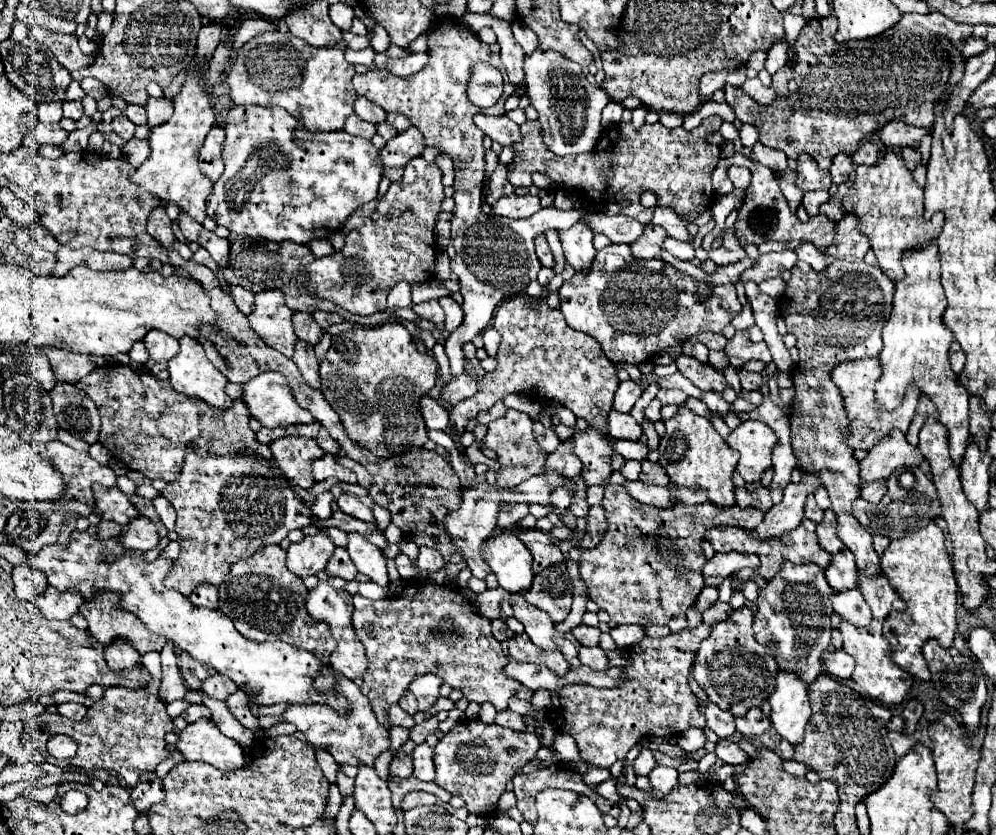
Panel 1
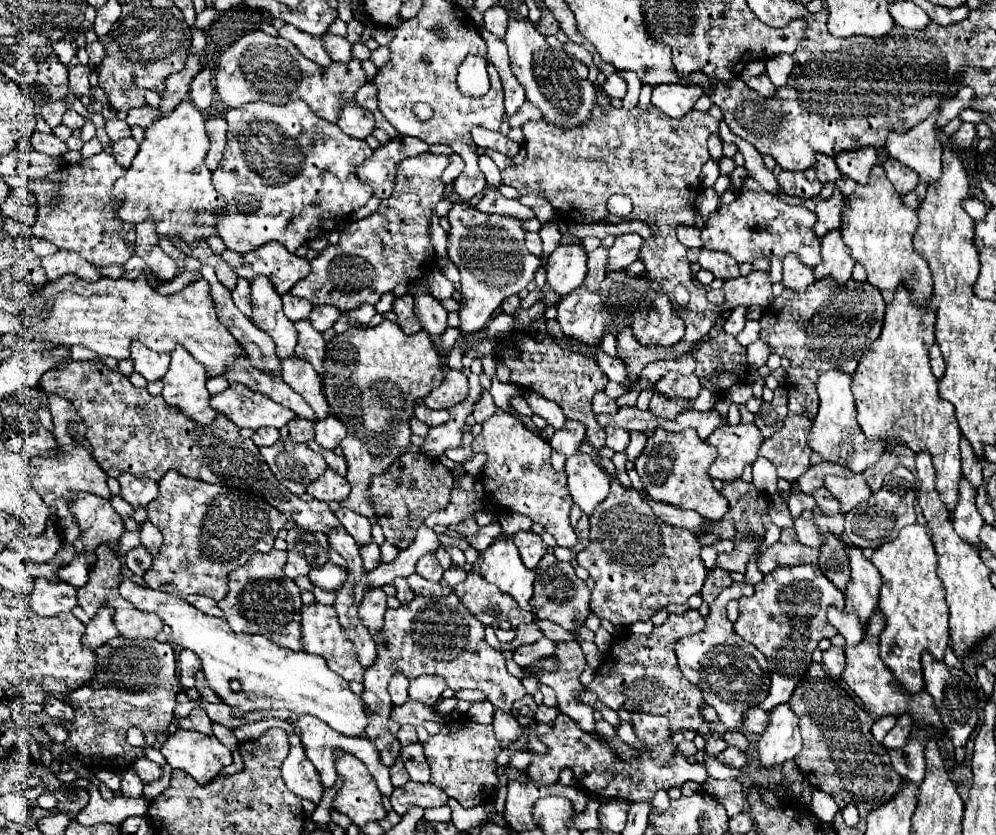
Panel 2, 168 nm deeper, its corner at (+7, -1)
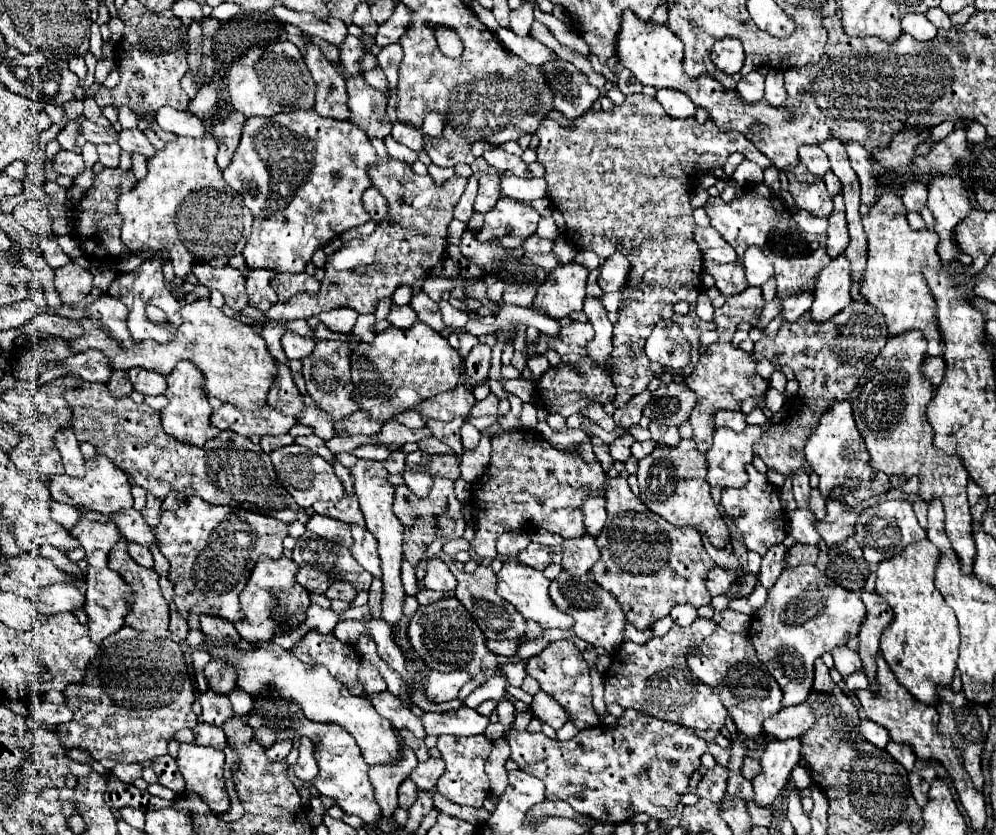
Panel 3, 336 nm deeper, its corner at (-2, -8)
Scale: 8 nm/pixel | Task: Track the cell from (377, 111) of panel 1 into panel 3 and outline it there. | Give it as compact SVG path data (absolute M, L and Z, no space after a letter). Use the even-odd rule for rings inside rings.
M400 44L384 46L376 58L378 58L378 64L380 64L380 68L384 70L384 74L388 78L390 90L396 88L396 84L398 84L398 66L402 62L402 46Z

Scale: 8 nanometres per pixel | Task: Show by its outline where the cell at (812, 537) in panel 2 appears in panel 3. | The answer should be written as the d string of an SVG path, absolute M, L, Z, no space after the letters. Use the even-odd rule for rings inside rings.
M796 508L786 514L786 528L800 544L818 546L820 534L814 528L814 514L808 508Z

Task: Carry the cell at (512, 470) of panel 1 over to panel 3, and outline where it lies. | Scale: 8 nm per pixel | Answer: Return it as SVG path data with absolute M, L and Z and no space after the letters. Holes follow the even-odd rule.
M510 430L502 432L500 436L492 438L492 458L488 470L476 480L474 488L474 514L478 522L478 530L474 540L470 542L470 548L482 556L482 558L494 558L494 546L496 538L502 532L514 532L514 530L526 530L528 526L544 528L552 534L558 534L562 538L578 538L584 534L582 524L582 500L584 496L604 494L606 488L606 472L598 464L592 446L582 444L578 450L556 450L552 448L542 436L538 436L534 430Z

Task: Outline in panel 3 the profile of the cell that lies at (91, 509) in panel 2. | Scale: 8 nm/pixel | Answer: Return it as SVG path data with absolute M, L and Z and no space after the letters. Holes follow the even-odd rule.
M80 518L76 522L76 526L70 530L70 534L80 542L80 548L86 552L86 560L88 560L88 572L86 572L88 592L86 592L84 612L88 616L90 636L92 636L92 640L96 644L100 644L106 636L118 632L124 626L124 616L126 616L126 612L130 608L130 588L126 588L126 582L122 582L122 578L114 570L108 568L108 552L118 542L120 532L114 526L114 522L100 524L100 522L90 522L86 518Z

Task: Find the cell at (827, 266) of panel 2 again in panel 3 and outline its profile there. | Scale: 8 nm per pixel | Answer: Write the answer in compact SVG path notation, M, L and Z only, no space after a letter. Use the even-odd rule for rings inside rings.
M842 254L820 272L810 316L814 322L826 322L834 314L842 312L850 302L850 262Z

